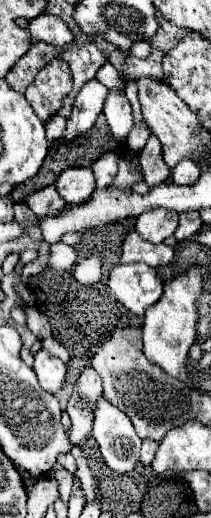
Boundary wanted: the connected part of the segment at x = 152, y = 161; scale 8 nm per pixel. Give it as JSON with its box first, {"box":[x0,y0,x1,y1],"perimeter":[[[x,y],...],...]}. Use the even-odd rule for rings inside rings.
{"box":[139,133,170,187],"perimeter":[[[151,133],[146,146],[139,154],[144,181],[149,187],[164,182],[170,175],[170,168],[162,157],[162,146],[159,140]]]}

